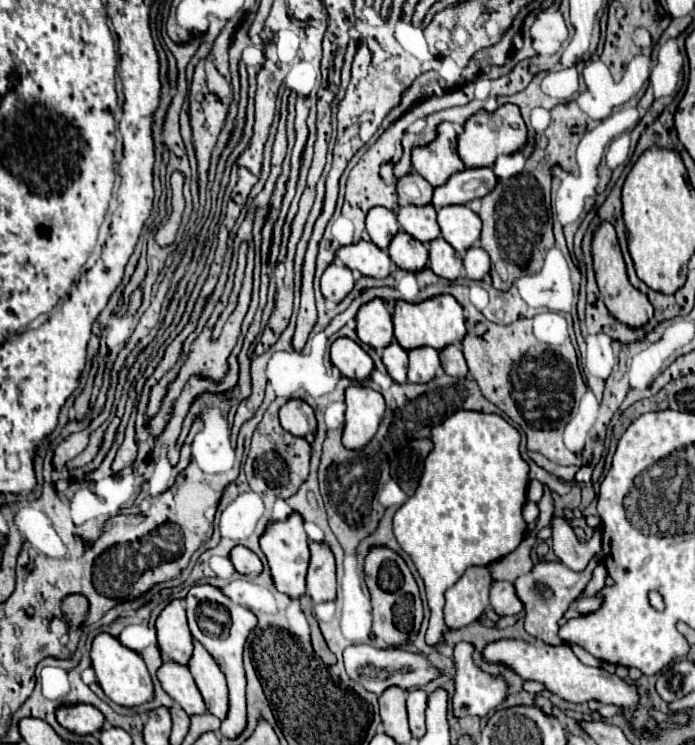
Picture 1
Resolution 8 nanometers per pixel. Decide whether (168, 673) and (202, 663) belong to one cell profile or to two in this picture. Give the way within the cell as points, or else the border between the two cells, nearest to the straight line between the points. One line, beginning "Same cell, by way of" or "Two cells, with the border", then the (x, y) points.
Two cells, with the border (188, 667), (207, 705), (208, 713)

